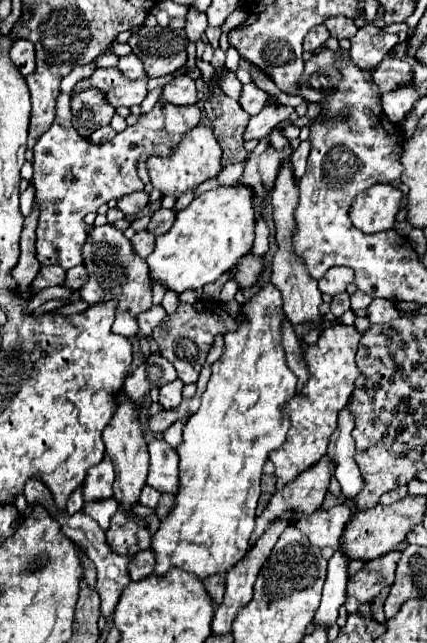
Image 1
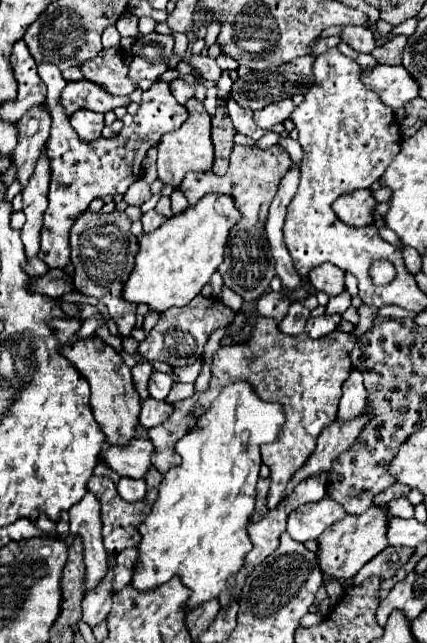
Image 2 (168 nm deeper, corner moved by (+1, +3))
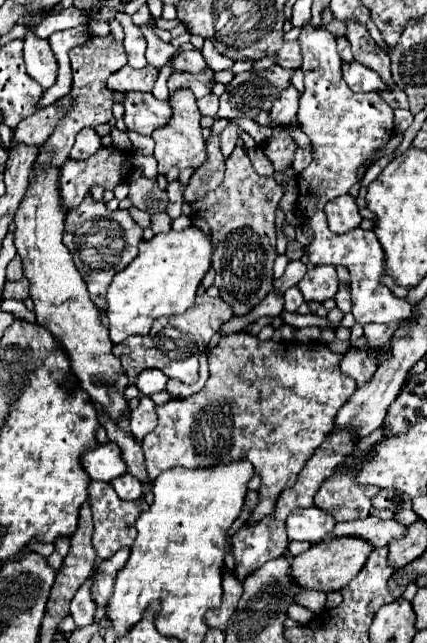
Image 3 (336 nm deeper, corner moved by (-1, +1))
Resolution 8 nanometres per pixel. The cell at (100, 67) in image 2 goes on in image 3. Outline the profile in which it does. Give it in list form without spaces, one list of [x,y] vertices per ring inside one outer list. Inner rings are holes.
[[[112,34],[108,36],[90,36],[84,44],[74,46],[70,52],[70,64],[72,64],[72,90],[70,90],[70,98],[72,104],[66,112],[66,116],[58,122],[58,126],[54,128],[50,140],[46,140],[46,144],[40,148],[40,152],[46,156],[46,160],[54,162],[56,166],[62,166],[68,158],[70,148],[74,146],[74,136],[88,126],[98,126],[98,124],[106,124],[112,118],[112,94],[110,90],[106,90],[106,78],[110,74],[114,74],[116,70],[120,70],[122,66],[126,66],[126,52],[122,42],[116,42]]]

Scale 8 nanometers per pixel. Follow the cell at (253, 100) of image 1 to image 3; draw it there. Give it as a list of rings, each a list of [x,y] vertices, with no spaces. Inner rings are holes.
[[[228,124],[228,128],[222,130],[220,134],[220,150],[224,154],[224,158],[228,158],[236,146],[236,140],[238,140],[238,132],[240,128],[236,124]]]

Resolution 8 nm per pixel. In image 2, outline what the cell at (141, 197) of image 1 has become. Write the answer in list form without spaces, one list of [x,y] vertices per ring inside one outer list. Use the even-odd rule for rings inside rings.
[[[140,178],[132,184],[132,188],[128,188],[128,192],[124,194],[124,202],[130,206],[142,206],[150,196],[152,196],[150,186]]]

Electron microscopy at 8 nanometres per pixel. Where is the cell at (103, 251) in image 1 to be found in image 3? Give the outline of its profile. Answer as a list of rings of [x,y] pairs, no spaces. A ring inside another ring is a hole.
[[[88,194],[80,206],[70,208],[66,212],[64,220],[64,246],[70,250],[76,268],[80,270],[92,302],[104,310],[106,306],[106,286],[114,278],[118,270],[124,270],[136,256],[138,256],[138,244],[144,230],[132,220],[128,210],[108,210],[104,200],[94,200],[92,194]]]

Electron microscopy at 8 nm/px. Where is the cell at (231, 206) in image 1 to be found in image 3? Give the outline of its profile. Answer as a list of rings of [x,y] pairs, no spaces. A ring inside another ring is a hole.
[[[186,228],[184,232],[174,232],[170,230],[168,234],[158,234],[152,240],[144,240],[140,246],[140,254],[118,274],[114,274],[108,292],[106,292],[106,316],[108,316],[108,330],[110,330],[110,340],[112,344],[120,344],[128,336],[144,336],[152,322],[160,316],[170,316],[170,314],[184,314],[190,306],[194,306],[196,290],[204,278],[204,274],[210,268],[210,258],[212,258],[212,242],[210,236],[206,236],[198,228]]]

